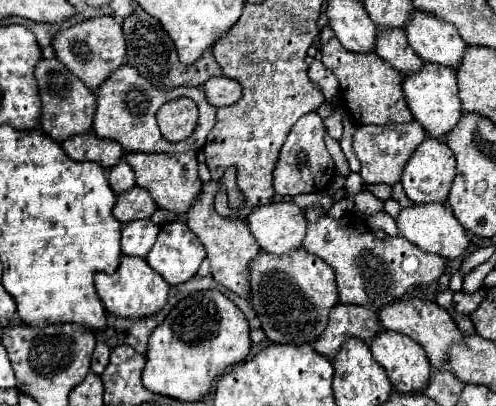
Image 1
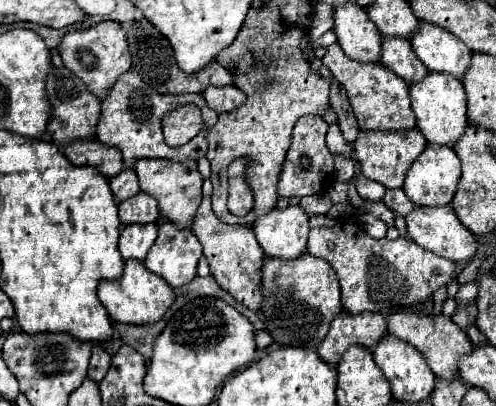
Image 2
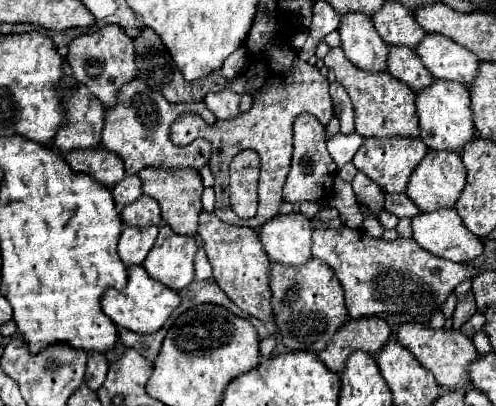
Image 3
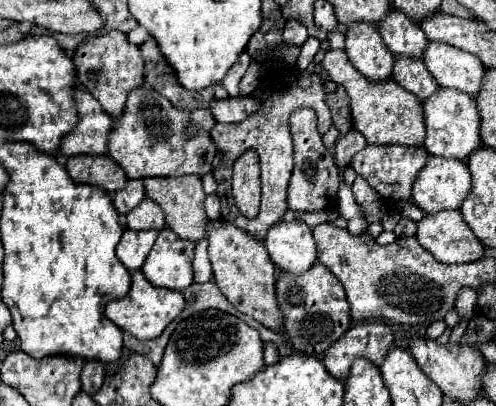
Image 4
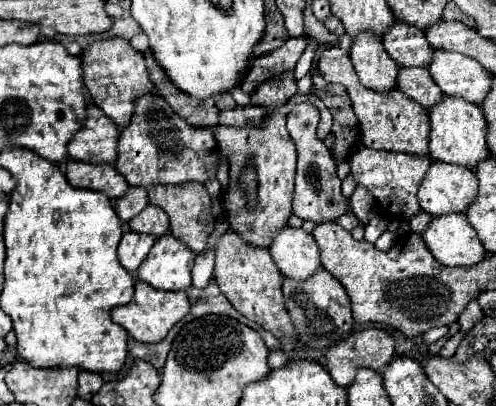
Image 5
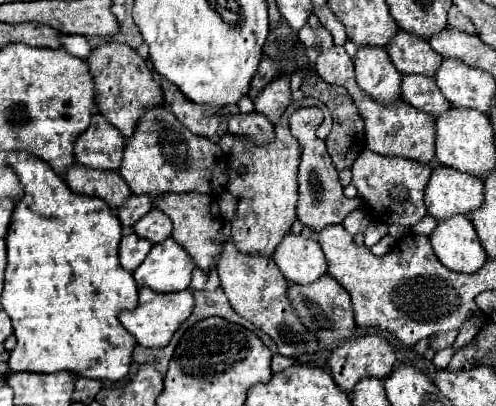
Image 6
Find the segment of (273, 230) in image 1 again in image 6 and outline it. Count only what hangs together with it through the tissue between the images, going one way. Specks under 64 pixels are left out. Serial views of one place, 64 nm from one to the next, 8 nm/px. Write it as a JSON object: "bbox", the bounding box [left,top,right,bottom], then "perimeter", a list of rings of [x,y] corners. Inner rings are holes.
{"bbox":[272,232,328,284],"perimeter":[[[288,232],[272,254],[276,266],[288,282],[312,284],[328,272],[324,252],[314,238]]]}

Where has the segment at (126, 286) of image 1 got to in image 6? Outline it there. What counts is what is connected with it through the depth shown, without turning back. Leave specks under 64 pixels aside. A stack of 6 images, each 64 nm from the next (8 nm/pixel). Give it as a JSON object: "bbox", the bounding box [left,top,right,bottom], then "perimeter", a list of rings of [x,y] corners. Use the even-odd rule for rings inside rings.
{"bbox":[118,286,194,348],"perimeter":[[[142,286],[142,288],[138,288],[138,306],[134,310],[120,312],[118,320],[136,338],[138,344],[148,346],[148,348],[158,348],[158,346],[164,346],[170,342],[172,334],[190,316],[192,308],[194,308],[194,300],[192,300],[190,290],[172,292],[172,294],[158,294],[158,292]]]}

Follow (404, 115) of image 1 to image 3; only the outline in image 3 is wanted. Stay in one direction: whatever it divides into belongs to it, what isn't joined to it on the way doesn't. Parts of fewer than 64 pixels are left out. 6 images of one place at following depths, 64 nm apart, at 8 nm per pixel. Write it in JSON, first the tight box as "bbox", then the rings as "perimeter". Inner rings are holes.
{"bbox":[324,48,418,138],"perimeter":[[[330,48],[330,52],[324,58],[324,66],[334,72],[336,82],[340,82],[354,106],[354,122],[356,122],[356,132],[364,138],[376,136],[418,136],[418,116],[416,116],[416,106],[414,106],[414,92],[394,78],[388,72],[366,72],[358,66],[354,66],[342,52],[342,48]]]}

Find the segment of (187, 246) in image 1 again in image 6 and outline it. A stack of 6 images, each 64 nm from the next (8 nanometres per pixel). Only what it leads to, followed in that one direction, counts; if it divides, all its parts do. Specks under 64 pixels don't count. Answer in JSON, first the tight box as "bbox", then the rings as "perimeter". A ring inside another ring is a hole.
{"bbox":[134,238,194,292],"perimeter":[[[172,238],[154,244],[144,264],[134,270],[138,286],[148,286],[156,292],[180,292],[190,286],[194,262],[188,252]]]}

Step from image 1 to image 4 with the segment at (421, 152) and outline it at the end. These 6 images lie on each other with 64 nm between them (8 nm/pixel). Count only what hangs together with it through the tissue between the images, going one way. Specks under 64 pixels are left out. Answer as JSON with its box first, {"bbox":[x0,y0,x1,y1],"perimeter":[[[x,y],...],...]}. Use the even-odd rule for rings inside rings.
{"bbox":[412,154,470,214],"perimeter":[[[432,154],[412,184],[412,200],[426,214],[456,210],[470,186],[470,172],[464,162]]]}

